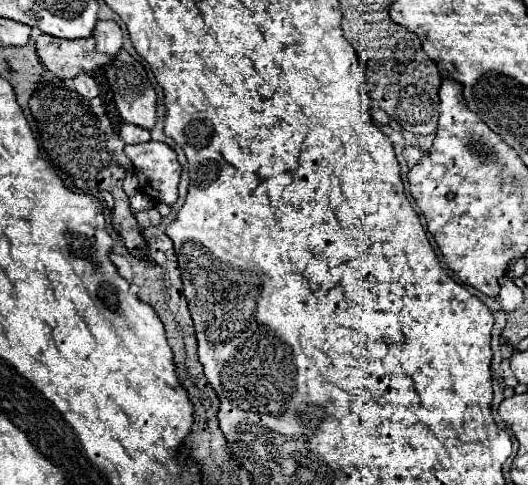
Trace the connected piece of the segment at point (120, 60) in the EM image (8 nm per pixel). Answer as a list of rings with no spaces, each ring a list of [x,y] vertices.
[[[121,49],[107,65],[105,77],[111,85],[117,109],[125,123],[151,129],[155,125],[155,91],[149,85],[145,69]]]

